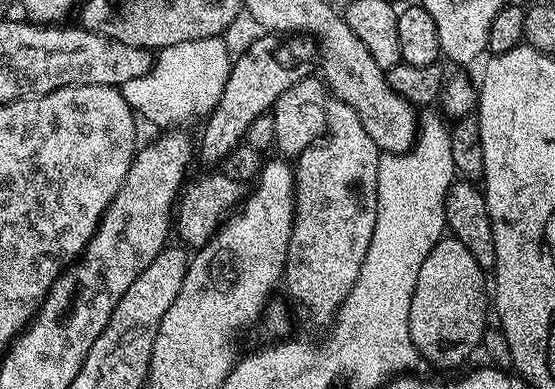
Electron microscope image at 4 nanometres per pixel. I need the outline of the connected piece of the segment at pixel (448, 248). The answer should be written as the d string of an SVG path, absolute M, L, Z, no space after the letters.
M448 234L436 241L436 245L426 254L426 262L418 270L418 282L410 298L410 338L420 351L421 357L440 368L452 368L460 364L480 344L484 336L484 319L490 316L490 292L484 289L485 269L474 262L470 250L462 246L455 236Z

